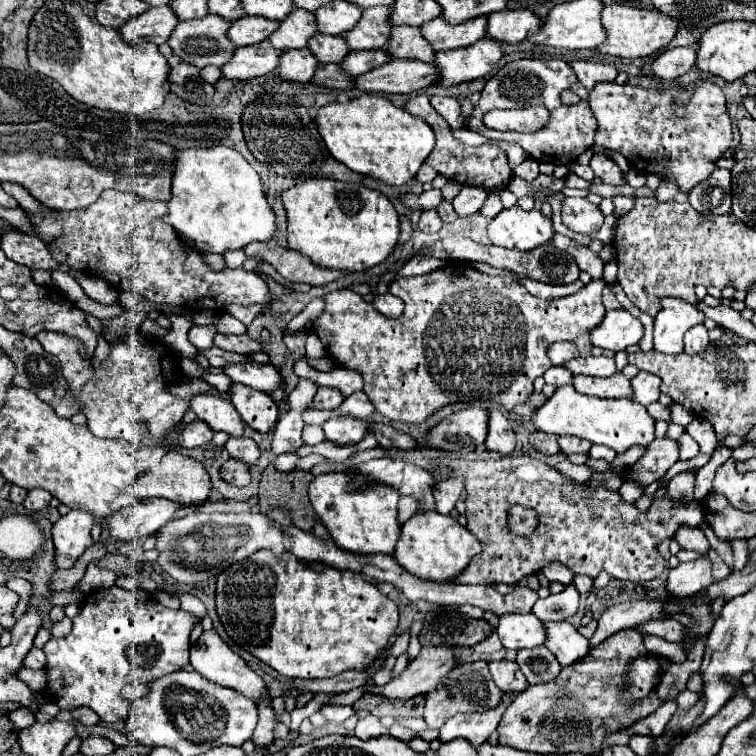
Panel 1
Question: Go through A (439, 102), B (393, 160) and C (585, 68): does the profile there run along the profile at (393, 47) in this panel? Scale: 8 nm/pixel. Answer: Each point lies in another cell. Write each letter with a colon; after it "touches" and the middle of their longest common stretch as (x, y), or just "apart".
A: apart
B: apart
C: apart

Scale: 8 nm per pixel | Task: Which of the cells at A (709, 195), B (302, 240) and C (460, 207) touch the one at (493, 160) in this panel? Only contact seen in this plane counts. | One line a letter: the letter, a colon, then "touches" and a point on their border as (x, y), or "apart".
A: apart
B: apart
C: touches (476, 187)

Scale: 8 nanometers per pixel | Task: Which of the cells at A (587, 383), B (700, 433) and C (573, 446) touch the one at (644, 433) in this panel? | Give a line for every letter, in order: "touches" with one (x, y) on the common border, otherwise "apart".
A: touches (596, 396)
B: apart
C: touches (576, 437)

